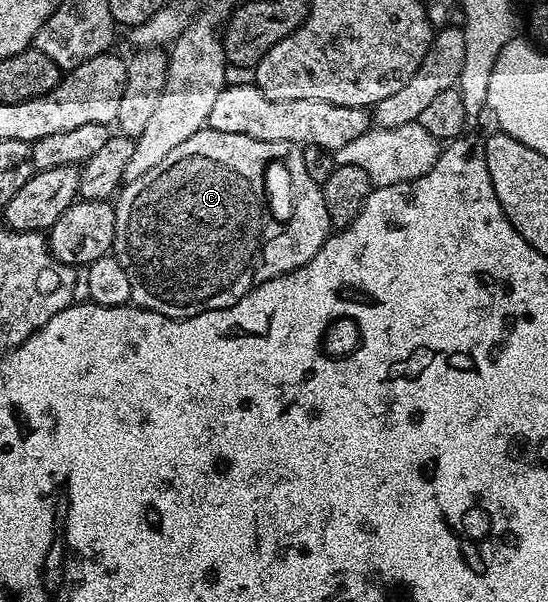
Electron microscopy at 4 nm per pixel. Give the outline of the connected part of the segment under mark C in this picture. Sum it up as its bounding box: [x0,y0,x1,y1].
[111,129,271,320]

